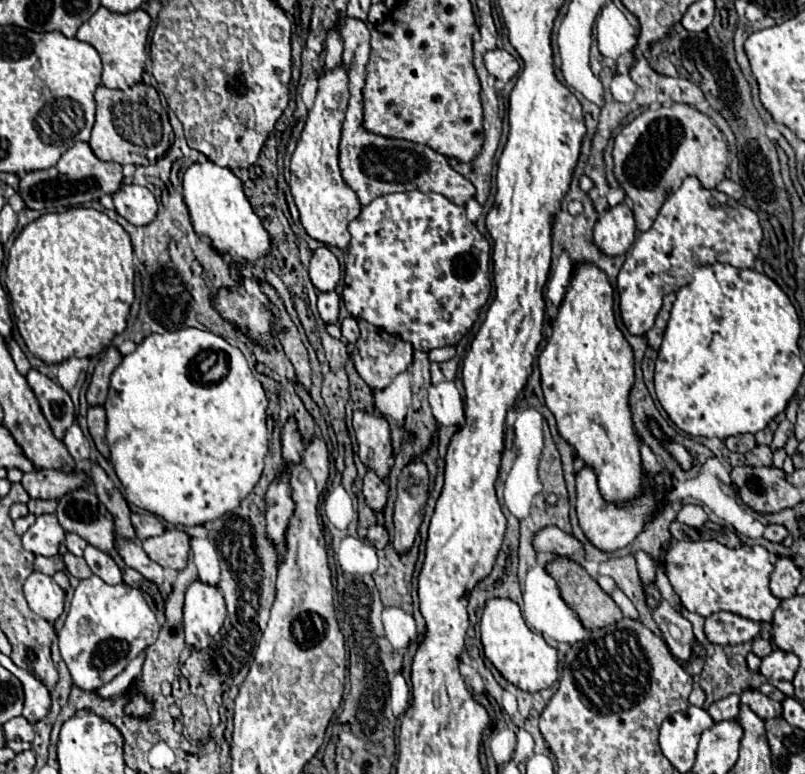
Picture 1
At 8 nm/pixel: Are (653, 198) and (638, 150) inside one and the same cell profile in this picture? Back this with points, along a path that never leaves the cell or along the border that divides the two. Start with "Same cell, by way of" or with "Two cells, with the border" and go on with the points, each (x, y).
Same cell, by way of (652, 194)

